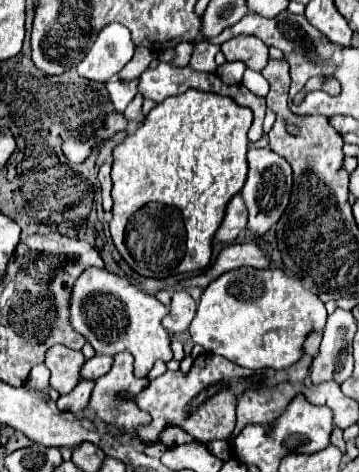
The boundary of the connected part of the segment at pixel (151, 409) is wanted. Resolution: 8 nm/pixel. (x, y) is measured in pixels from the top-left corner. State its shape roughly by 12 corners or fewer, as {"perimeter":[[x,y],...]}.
{"perimeter":[[202,353],[138,397],[152,443],[168,425],[194,441],[228,439],[244,391],[302,383],[312,357],[288,369],[246,369]]}

